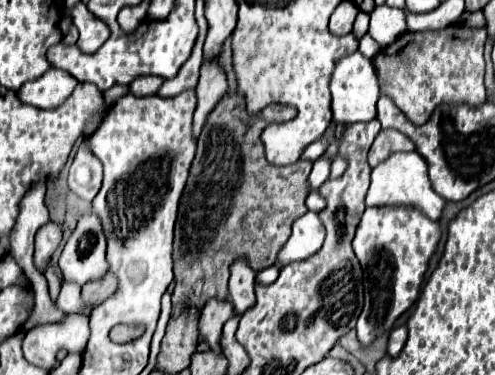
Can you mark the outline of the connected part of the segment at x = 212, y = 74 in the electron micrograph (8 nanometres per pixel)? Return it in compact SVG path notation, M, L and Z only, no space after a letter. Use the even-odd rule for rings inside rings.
M218 61L214 63L204 63L200 69L200 81L196 87L198 95L198 105L194 111L194 123L192 123L192 135L198 137L210 111L220 103L220 99L226 95L226 75L220 69Z

